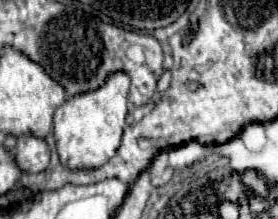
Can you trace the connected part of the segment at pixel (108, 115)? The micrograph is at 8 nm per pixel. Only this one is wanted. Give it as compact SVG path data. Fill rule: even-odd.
M116 72L96 92L74 96L56 110L52 132L60 162L68 170L94 170L116 154L128 114L128 88L128 76L124 72Z

